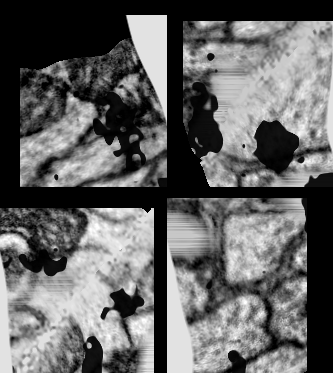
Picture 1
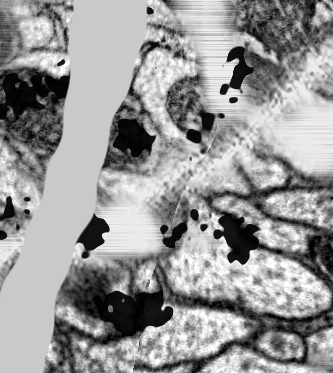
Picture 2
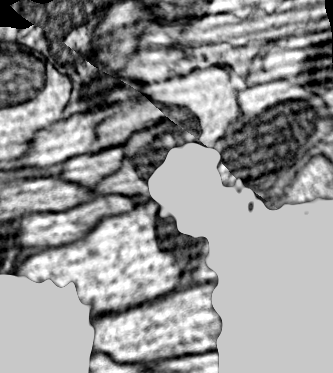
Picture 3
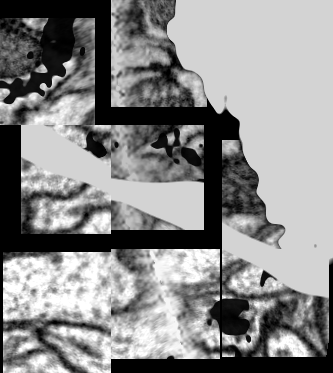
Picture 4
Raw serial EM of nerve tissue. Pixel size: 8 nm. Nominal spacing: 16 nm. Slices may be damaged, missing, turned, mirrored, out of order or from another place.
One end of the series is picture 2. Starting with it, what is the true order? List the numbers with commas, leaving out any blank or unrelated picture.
2, 3, 1, 4

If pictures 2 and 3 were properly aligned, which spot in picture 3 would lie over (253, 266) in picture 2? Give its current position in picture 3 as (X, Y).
(75, 268)

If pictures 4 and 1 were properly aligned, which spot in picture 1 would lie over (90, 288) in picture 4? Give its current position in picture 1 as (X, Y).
(304, 112)

